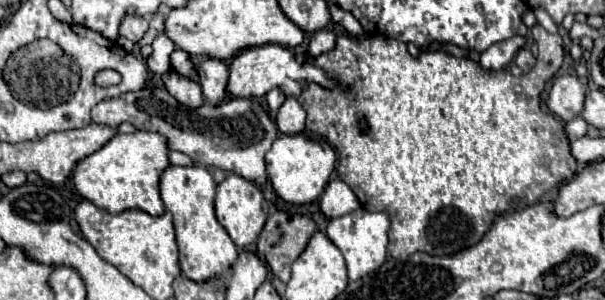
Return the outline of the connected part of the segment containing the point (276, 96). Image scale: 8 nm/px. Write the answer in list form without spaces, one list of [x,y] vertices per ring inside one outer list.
[[[275,88],[275,90],[271,90],[271,92],[267,94],[267,98],[265,98],[265,100],[267,100],[267,108],[269,108],[271,112],[275,112],[275,110],[279,110],[279,106],[283,104],[285,96],[281,94],[281,90],[277,90],[277,88]]]

